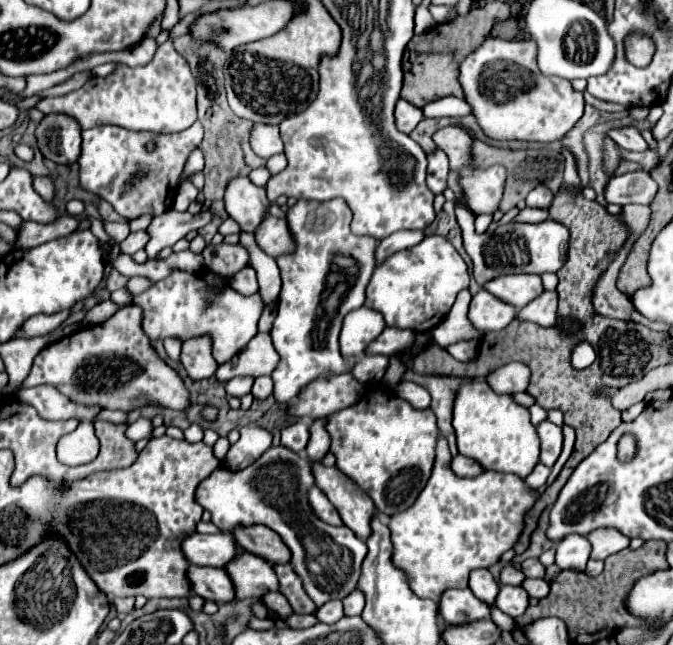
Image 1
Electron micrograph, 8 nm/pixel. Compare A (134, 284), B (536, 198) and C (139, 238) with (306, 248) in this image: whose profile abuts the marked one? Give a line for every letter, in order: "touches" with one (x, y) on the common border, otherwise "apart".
A: apart
B: apart
C: apart

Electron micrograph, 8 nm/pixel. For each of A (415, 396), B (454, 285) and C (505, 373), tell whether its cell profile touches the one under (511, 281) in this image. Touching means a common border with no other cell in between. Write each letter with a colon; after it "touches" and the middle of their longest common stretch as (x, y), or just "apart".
A: apart
B: apart
C: apart

